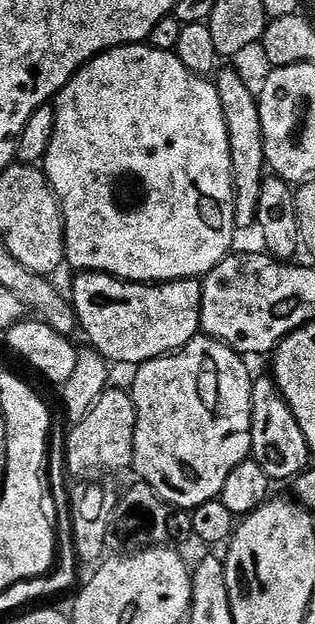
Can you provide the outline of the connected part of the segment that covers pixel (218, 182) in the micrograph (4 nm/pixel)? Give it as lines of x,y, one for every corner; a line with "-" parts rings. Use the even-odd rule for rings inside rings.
151,44
116,46
114,50
98,54
77,71
77,75
57,93
55,109
55,136
51,136
51,148
45,153
43,169
61,204
61,218
65,222
65,260
70,267
74,266
74,271
110,274
112,278
146,284
201,280
230,254
235,235
231,144
223,104
212,81
192,74
172,50
157,50

